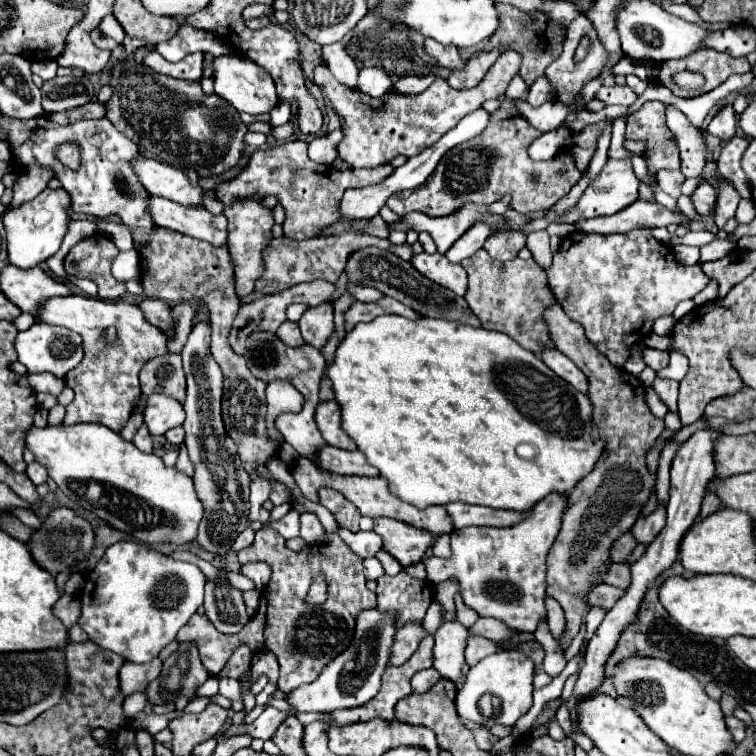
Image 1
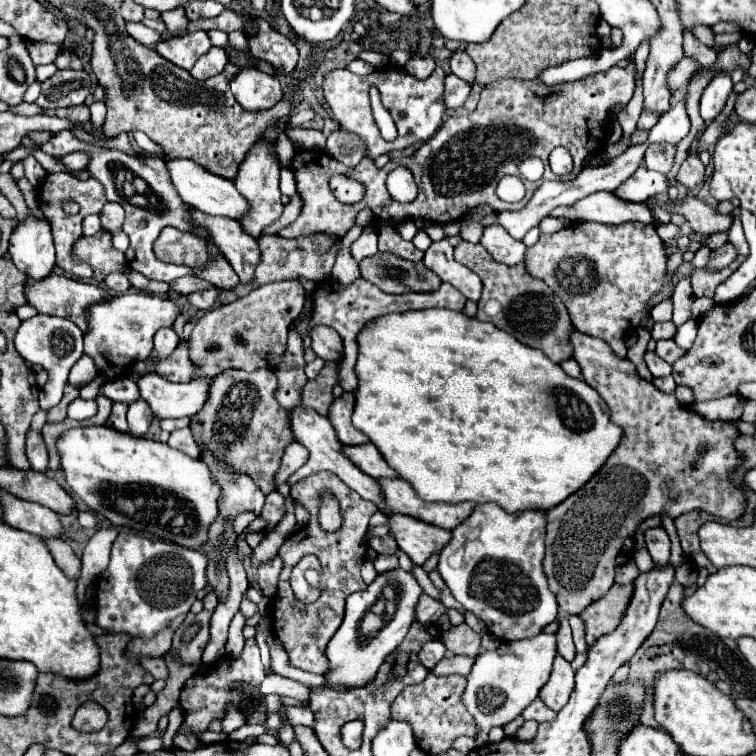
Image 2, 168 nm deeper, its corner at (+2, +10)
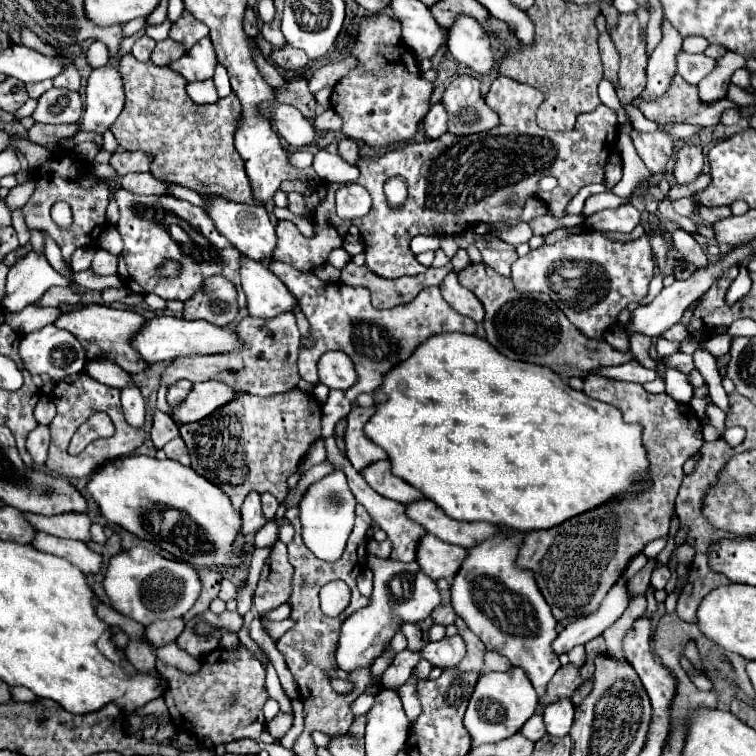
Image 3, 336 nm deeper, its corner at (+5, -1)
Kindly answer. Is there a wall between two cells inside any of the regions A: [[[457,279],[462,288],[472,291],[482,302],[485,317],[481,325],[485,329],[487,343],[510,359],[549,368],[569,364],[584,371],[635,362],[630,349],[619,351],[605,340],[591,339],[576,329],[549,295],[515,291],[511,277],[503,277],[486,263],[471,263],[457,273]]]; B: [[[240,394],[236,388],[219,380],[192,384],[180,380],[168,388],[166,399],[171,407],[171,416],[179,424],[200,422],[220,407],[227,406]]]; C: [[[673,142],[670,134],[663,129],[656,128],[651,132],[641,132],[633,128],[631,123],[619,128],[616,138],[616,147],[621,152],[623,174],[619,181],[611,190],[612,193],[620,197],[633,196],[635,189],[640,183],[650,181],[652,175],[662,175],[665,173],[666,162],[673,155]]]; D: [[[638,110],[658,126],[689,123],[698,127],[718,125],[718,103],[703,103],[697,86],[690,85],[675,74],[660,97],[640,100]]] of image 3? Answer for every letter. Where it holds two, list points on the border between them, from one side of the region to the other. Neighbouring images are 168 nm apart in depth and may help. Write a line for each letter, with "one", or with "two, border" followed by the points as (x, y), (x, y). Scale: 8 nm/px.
A: one
B: two, border (194, 385), (186, 397), (171, 408)
C: two, border (632, 127), (628, 131), (628, 136), (631, 139), (636, 154), (652, 174)
D: one

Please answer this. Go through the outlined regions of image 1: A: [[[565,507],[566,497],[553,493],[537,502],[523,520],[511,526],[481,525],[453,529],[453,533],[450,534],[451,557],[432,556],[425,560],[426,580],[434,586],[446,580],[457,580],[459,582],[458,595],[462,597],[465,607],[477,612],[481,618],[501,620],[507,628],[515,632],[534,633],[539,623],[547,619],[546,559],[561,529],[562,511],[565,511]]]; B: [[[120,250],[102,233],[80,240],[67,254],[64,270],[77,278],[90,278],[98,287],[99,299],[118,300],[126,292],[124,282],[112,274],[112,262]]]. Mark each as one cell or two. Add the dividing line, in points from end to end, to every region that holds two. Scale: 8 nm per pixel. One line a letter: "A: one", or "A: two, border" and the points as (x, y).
A: one
B: one

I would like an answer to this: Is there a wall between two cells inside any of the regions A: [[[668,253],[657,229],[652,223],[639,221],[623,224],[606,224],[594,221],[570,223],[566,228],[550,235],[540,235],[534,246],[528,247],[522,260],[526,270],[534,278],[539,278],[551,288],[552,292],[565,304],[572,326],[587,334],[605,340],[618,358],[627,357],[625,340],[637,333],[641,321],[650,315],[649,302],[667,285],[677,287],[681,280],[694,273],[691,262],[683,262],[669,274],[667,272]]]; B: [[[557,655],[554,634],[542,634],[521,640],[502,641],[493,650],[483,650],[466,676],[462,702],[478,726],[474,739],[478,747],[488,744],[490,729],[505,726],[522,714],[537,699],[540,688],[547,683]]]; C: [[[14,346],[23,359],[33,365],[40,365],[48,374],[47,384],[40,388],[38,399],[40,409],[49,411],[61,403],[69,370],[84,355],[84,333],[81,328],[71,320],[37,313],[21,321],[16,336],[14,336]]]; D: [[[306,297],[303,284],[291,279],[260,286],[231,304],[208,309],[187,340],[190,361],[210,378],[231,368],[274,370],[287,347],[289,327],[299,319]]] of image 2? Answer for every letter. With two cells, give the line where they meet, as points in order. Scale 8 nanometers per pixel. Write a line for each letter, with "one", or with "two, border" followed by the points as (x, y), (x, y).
A: one
B: one
C: one
D: one

